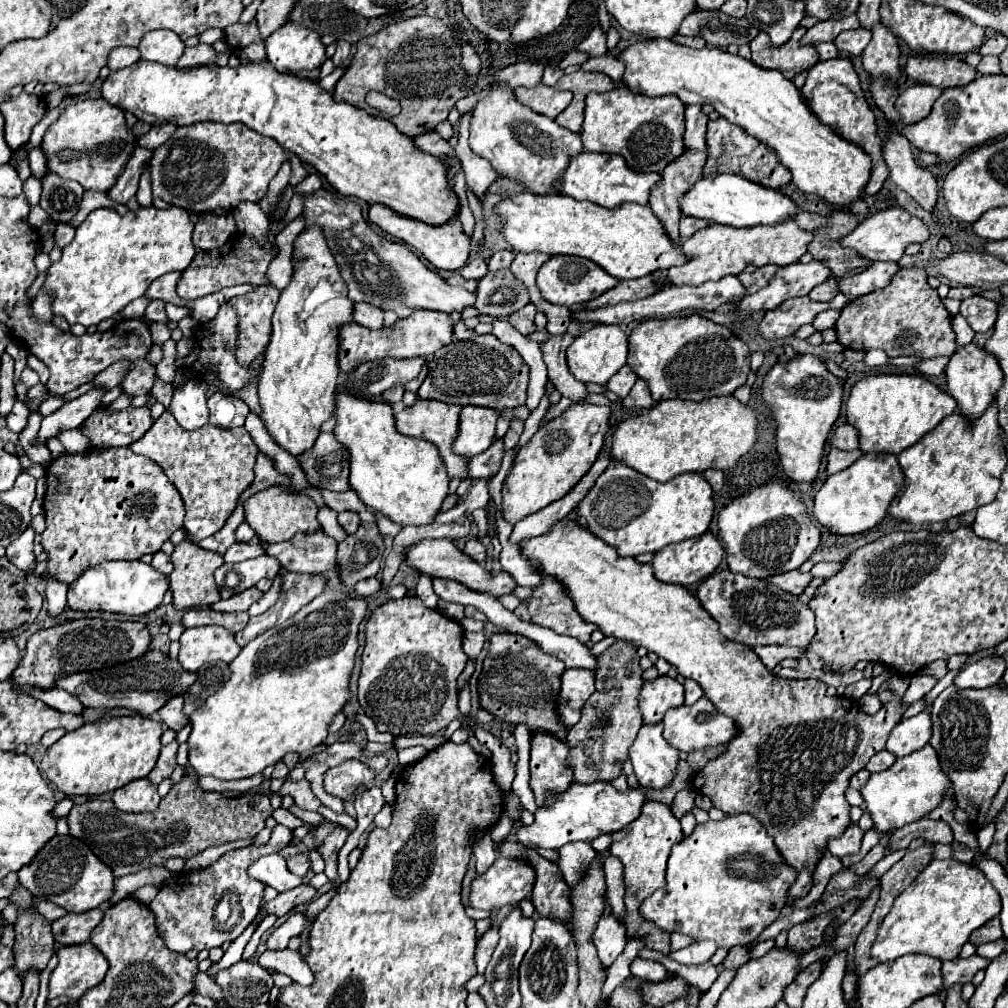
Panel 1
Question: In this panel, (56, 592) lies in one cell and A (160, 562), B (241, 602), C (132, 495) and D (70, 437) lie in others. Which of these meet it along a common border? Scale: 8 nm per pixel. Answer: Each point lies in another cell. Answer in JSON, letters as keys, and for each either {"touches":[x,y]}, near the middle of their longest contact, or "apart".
{"A":"apart","B":"apart","C":{"touches":[55,579]},"D":"apart"}

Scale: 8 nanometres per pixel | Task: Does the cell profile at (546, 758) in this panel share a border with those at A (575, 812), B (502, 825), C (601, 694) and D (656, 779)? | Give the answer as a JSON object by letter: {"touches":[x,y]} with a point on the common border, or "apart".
{"A":{"touches":[555,792]},"B":"apart","C":{"touches":[568,762]},"D":"apart"}

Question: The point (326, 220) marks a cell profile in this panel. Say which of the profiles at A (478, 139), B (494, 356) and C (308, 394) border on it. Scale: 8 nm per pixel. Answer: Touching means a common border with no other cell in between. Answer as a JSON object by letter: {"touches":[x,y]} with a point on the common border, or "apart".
{"A":"apart","B":"apart","C":{"touches":[334,259]}}

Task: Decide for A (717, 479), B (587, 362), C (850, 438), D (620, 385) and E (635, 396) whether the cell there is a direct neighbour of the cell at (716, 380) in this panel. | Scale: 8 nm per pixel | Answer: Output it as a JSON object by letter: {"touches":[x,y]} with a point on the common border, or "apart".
{"A":"apart","B":{"touches":[627,349]},"C":"apart","D":{"touches":[632,369]},"E":{"touches":[648,389]}}

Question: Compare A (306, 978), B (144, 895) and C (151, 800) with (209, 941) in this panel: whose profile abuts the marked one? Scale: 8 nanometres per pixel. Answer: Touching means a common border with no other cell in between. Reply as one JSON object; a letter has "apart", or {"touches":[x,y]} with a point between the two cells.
{"A":"apart","B":{"touches":[153,897]},"C":"apart"}

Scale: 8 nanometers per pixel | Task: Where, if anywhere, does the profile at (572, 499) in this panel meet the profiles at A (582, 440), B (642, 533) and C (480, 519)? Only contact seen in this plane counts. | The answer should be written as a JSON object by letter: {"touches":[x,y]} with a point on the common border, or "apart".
{"A":{"touches":[565,493]},"B":{"touches":[591,487]},"C":"apart"}

